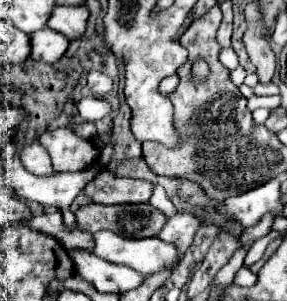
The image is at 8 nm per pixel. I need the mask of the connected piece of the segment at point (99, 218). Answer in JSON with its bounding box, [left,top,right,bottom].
[76,204,168,238]

